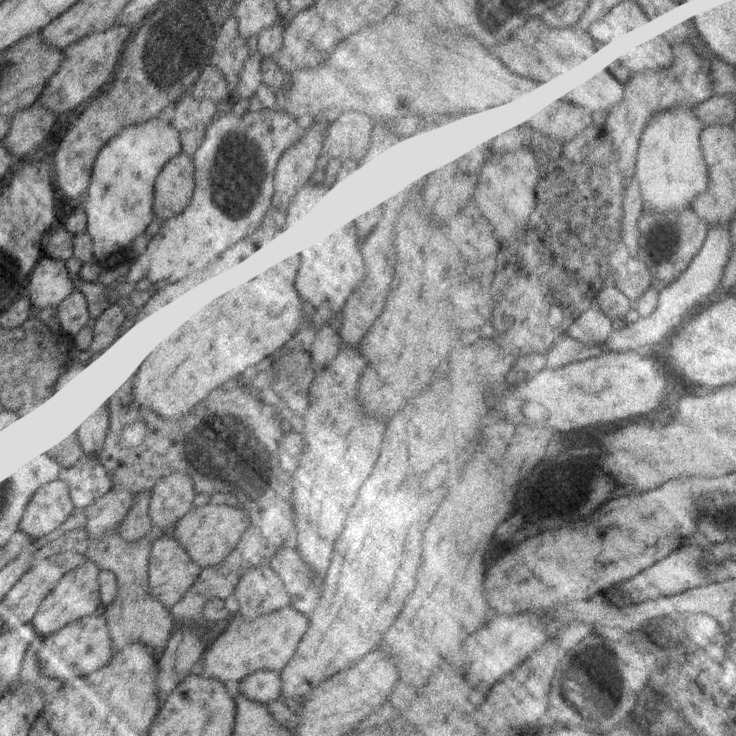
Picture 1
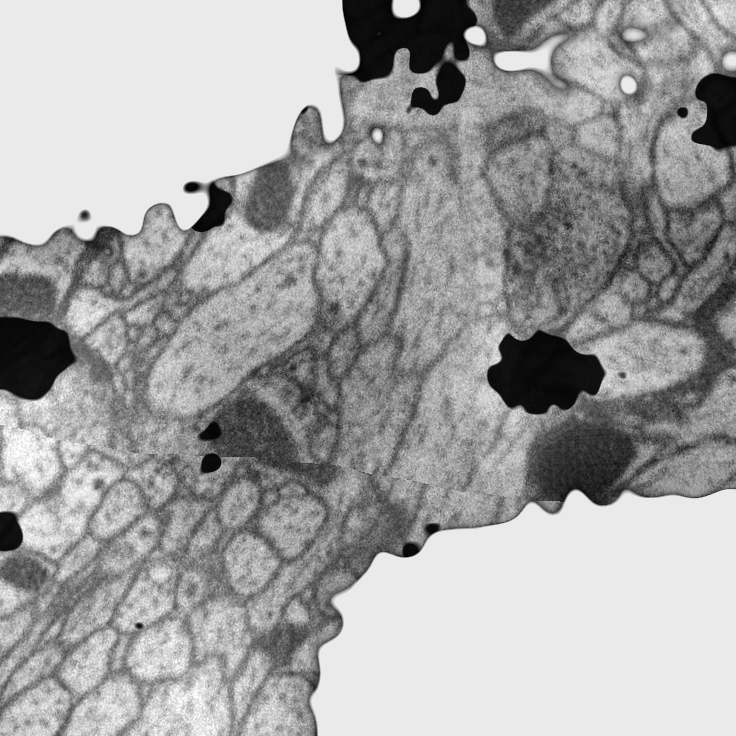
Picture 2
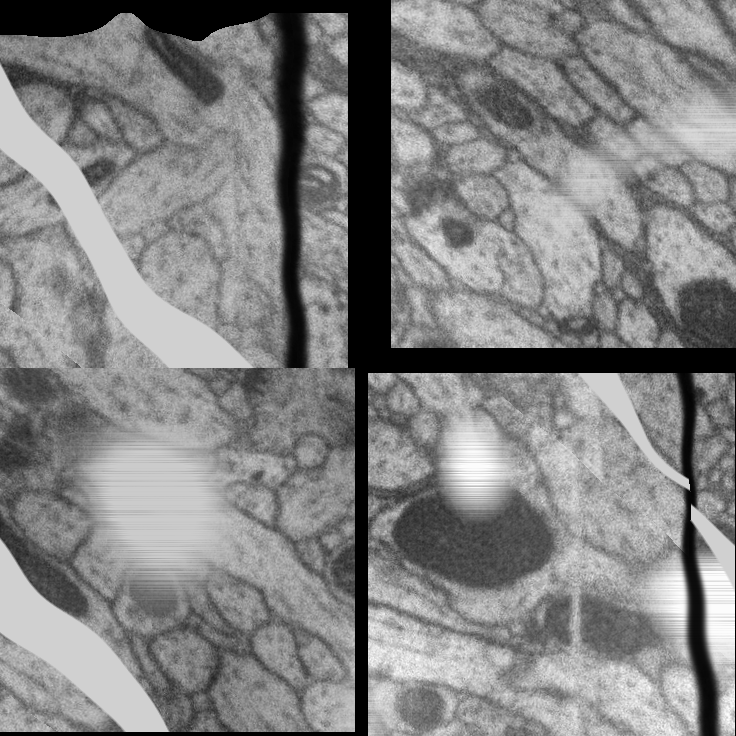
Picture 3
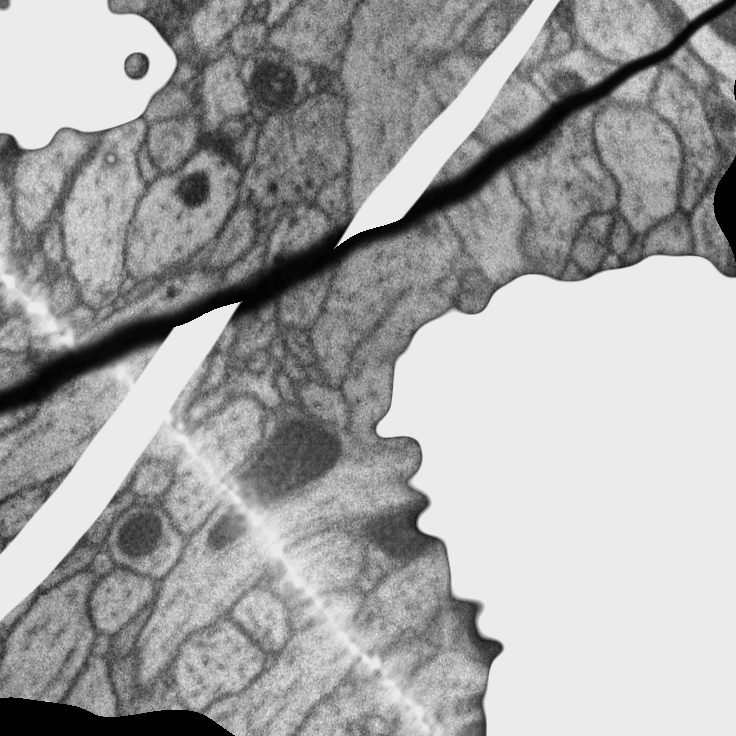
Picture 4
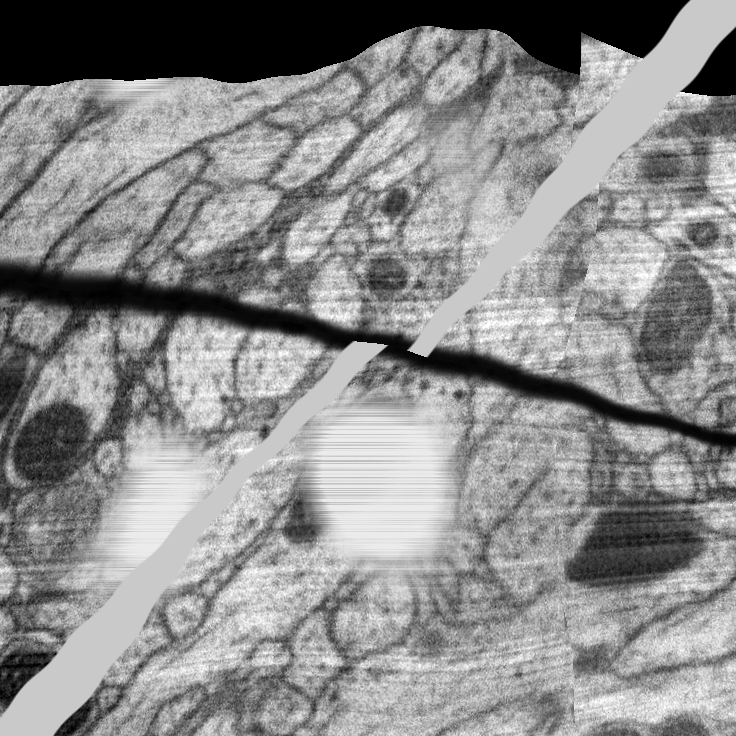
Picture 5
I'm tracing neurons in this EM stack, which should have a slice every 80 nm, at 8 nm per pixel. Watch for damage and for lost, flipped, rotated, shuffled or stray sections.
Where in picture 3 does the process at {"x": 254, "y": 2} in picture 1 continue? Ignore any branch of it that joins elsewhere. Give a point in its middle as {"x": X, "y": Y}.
{"x": 339, "y": 113}

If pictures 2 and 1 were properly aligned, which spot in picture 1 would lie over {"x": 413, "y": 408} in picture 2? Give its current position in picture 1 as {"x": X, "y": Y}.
{"x": 390, "y": 430}

